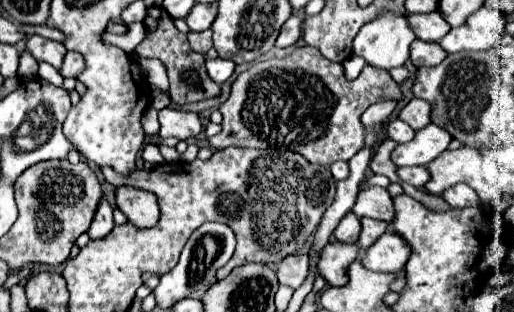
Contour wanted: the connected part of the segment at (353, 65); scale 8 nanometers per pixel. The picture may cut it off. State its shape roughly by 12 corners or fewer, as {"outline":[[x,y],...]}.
{"outline":[[358,55],[348,57],[344,65],[346,79],[356,79],[366,67]]}

